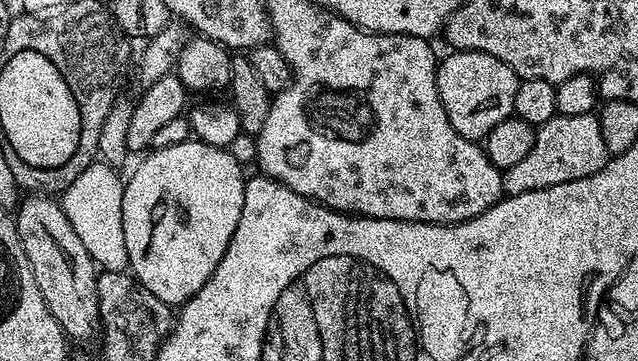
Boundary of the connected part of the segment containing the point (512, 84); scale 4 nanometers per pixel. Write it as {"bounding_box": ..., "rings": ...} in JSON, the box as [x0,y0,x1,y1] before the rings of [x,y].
{"bounding_box":[437,50,519,141],"rings":[[[456,50],[448,53],[450,56],[440,61],[437,66],[437,89],[439,98],[443,102],[443,110],[447,110],[447,118],[463,138],[484,141],[485,136],[499,122],[513,115],[515,90],[519,78],[507,66],[507,62],[499,62],[491,54],[482,52],[459,52]]]}

